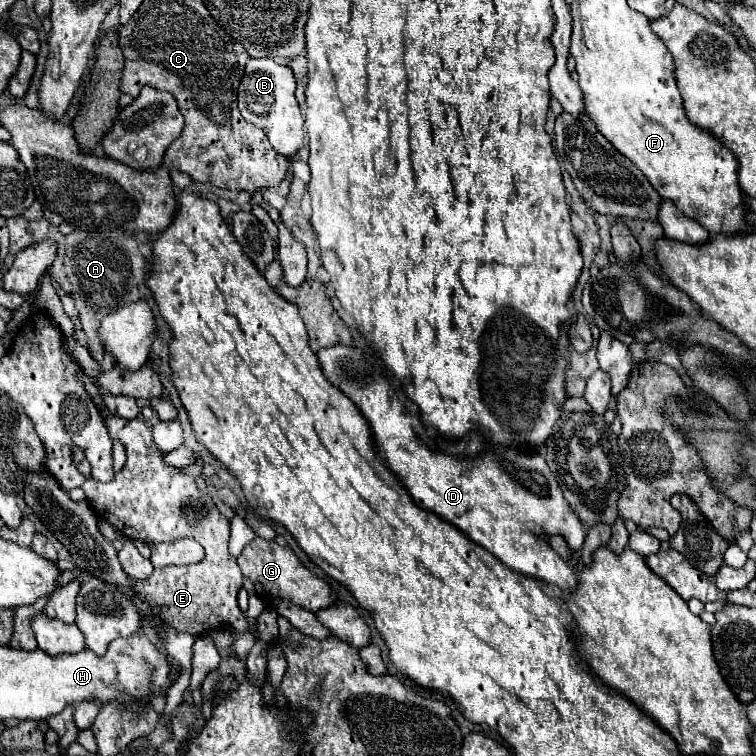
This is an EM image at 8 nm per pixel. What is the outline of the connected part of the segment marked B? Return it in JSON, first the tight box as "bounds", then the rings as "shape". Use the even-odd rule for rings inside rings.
{"bounds":[238,58,304,156],"shape":[[[250,58],[238,86],[238,108],[242,118],[262,128],[270,144],[284,156],[292,156],[304,146],[304,118],[294,98],[294,90],[296,78],[292,70],[270,58]]]}

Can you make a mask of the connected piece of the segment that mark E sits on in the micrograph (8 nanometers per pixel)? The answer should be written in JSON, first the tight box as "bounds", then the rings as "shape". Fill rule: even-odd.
{"bounds":[80,372,248,636],"shape":[[[80,372],[80,380],[84,382],[96,406],[104,412],[110,436],[122,440],[126,446],[126,464],[114,476],[114,480],[106,484],[96,482],[96,492],[86,492],[90,506],[96,508],[96,514],[102,520],[110,522],[130,538],[140,538],[144,542],[172,542],[176,538],[188,536],[196,538],[206,550],[204,560],[196,566],[168,566],[166,570],[154,570],[150,578],[135,582],[136,594],[146,602],[160,606],[160,616],[172,628],[184,630],[192,636],[202,636],[220,626],[232,628],[240,634],[248,632],[248,622],[236,600],[244,576],[236,564],[236,558],[228,554],[228,518],[216,508],[216,504],[200,494],[198,484],[190,474],[164,462],[164,456],[152,442],[152,426],[140,418],[126,422],[122,418],[110,416],[94,382],[84,372]]]}

